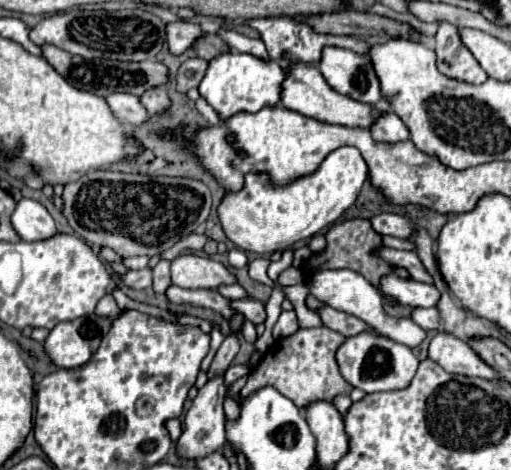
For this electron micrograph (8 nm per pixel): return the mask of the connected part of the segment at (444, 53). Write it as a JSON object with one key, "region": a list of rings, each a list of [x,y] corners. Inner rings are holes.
{"region":[[[442,22],[436,34],[436,64],[444,76],[450,76],[468,84],[482,84],[488,76],[472,56],[472,52],[460,42],[458,28]]]}

